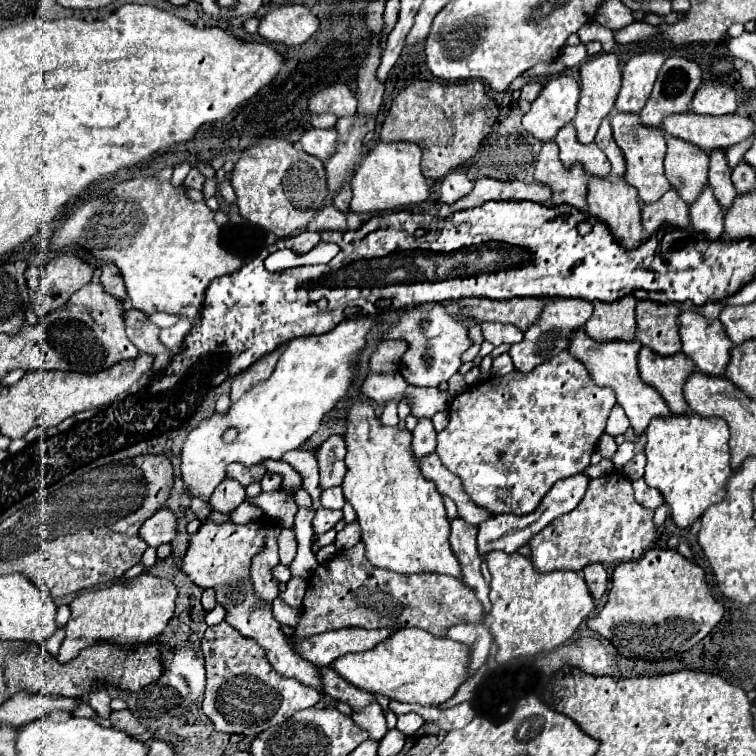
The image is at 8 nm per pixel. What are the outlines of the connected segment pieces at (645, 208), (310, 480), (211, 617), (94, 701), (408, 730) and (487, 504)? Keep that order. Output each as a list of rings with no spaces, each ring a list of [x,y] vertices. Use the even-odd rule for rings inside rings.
[[[670,188],[660,200],[642,204],[642,226],[646,234],[656,232],[660,224],[672,224],[678,228],[688,226],[688,204],[676,196],[676,190]]]
[[[292,450],[282,456],[282,462],[288,462],[300,476],[302,476],[302,487],[309,493],[316,511],[322,506],[320,504],[319,469],[316,464],[316,456],[312,452]]]
[[[218,604],[214,610],[210,610],[210,612],[206,614],[206,624],[208,624],[208,626],[214,626],[214,624],[222,622],[224,618],[226,618],[226,608],[224,608],[222,604]]]
[[[100,688],[100,690],[94,690],[90,694],[90,706],[96,710],[96,714],[100,718],[108,718],[110,716],[110,696],[106,692],[106,688]]]
[[[400,714],[398,716],[398,724],[396,724],[396,728],[398,730],[402,730],[406,736],[410,736],[410,734],[414,734],[420,726],[424,724],[424,720],[418,716],[418,714]]]
[[[560,352],[528,374],[514,370],[506,376],[492,376],[458,394],[452,400],[448,426],[438,432],[436,454],[442,464],[462,480],[474,504],[492,514],[508,512],[526,516],[538,508],[558,480],[574,476],[590,466],[590,456],[604,434],[614,404],[616,398],[610,388],[596,386],[588,370],[576,358],[568,356],[568,352]]]

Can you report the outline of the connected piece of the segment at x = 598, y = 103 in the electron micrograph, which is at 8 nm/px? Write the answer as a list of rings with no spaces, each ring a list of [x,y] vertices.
[[[602,52],[580,66],[580,100],[578,100],[578,112],[574,118],[574,126],[578,132],[578,140],[582,144],[590,144],[594,140],[600,122],[614,108],[620,84],[622,84],[622,72],[618,66],[618,56],[614,52]]]

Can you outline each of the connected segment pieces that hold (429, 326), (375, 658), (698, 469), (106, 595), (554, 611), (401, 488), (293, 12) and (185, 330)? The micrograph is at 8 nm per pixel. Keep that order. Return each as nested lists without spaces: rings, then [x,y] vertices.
[[[420,304],[406,310],[396,328],[390,328],[384,338],[406,340],[408,352],[402,358],[402,376],[416,386],[438,386],[440,382],[450,380],[460,368],[462,352],[472,344],[468,340],[468,328],[454,320],[442,304]]]
[[[400,628],[372,650],[336,658],[330,668],[360,690],[382,694],[398,702],[436,706],[452,698],[458,686],[466,680],[466,658],[468,650],[460,642],[450,638],[436,638],[422,628]]]
[[[670,414],[666,418],[652,418],[646,428],[646,474],[644,480],[648,486],[662,492],[664,502],[672,510],[672,518],[678,528],[688,528],[696,518],[704,514],[704,510],[724,498],[726,478],[730,476],[730,460],[728,460],[728,424],[724,420],[710,416],[704,418],[700,414]]]
[[[140,574],[128,582],[118,582],[108,588],[84,592],[70,602],[72,616],[66,624],[66,638],[60,646],[58,660],[68,662],[88,644],[96,640],[114,640],[120,646],[134,646],[160,636],[174,614],[178,588],[172,580]]]
[[[488,552],[484,558],[486,558],[486,564],[492,574],[492,582],[490,582],[492,610],[488,616],[492,622],[490,632],[494,636],[496,646],[498,646],[498,654],[496,654],[498,664],[504,664],[504,662],[508,662],[512,658],[520,658],[520,656],[534,656],[538,652],[552,650],[552,648],[564,644],[576,632],[580,622],[584,618],[588,618],[590,612],[594,610],[594,598],[588,592],[586,582],[578,572],[556,570],[556,572],[540,574],[534,570],[530,558],[520,556],[518,552],[514,552],[514,554]]]
[[[354,404],[348,410],[348,424],[344,438],[348,448],[346,454],[348,474],[342,482],[342,490],[344,490],[344,498],[356,510],[368,562],[372,562],[376,568],[386,568],[398,574],[436,572],[461,580],[460,562],[456,560],[456,554],[450,548],[450,520],[446,516],[442,496],[438,494],[436,486],[420,474],[416,466],[416,458],[410,450],[410,440],[412,440],[410,432],[382,426],[370,404]]]
[[[288,4],[272,10],[260,20],[258,34],[270,42],[304,44],[320,26],[318,16],[304,4]]]
[[[180,318],[174,326],[170,328],[164,328],[160,332],[160,342],[164,342],[164,346],[172,352],[178,352],[180,346],[184,344],[184,338],[190,334],[192,330],[192,322],[186,320],[186,318]]]

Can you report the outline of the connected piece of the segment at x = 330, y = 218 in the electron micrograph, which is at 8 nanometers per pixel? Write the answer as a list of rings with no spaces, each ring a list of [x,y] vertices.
[[[324,206],[318,214],[316,214],[316,226],[318,230],[346,230],[346,214],[342,214],[338,208]]]

